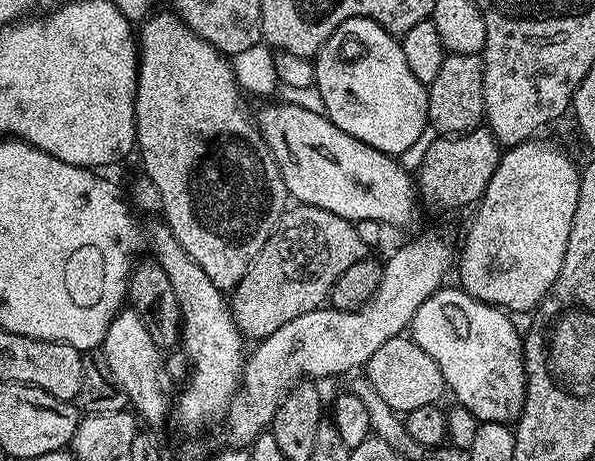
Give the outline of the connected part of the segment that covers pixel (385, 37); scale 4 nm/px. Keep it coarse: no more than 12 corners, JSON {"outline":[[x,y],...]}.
{"outline":[[347,19],[318,86],[338,129],[393,157],[428,125],[397,36]]}

